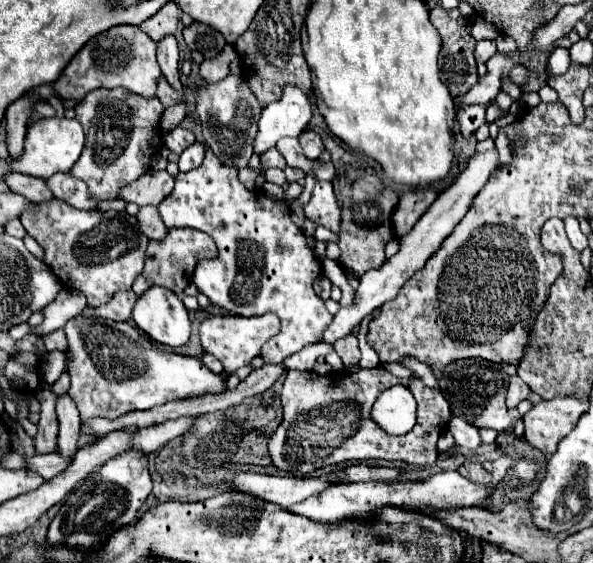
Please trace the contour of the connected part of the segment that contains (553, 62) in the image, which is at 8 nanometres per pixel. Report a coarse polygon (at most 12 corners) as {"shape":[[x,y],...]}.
{"shape":[[558,48],[550,54],[548,74],[560,76],[570,66],[568,50]]}

